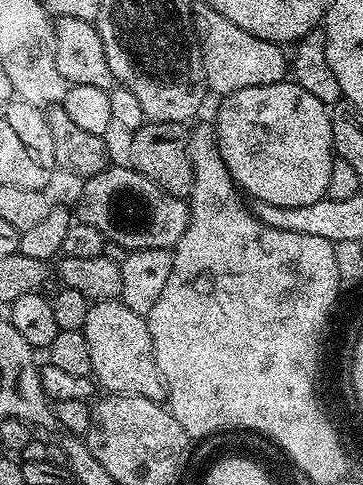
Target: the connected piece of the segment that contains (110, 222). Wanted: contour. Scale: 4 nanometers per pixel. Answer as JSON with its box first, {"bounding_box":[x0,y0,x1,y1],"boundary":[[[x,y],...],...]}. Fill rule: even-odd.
{"bounding_box":[76,164,190,251],"boundary":[[[111,164],[98,174],[87,177],[81,182],[82,190],[78,193],[78,213],[76,209],[77,220],[88,223],[88,227],[96,227],[96,231],[100,231],[100,235],[104,235],[107,242],[114,244],[115,241],[122,248],[122,251],[136,249],[173,250],[190,222],[189,204],[183,198],[168,195],[163,189],[156,187],[156,183],[152,183],[152,179],[140,175],[125,164],[122,165]]]}

